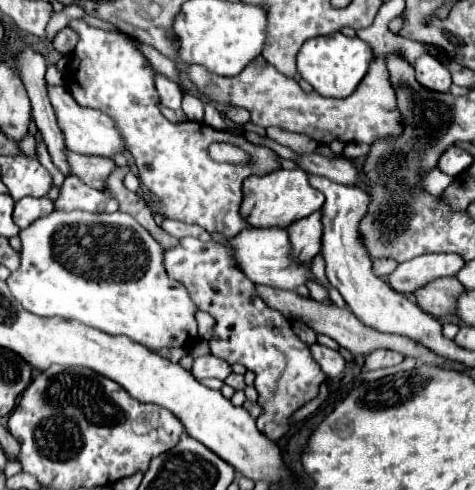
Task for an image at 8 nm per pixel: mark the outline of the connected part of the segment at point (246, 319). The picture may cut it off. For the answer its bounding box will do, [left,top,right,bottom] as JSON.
[165,238,325,440]

